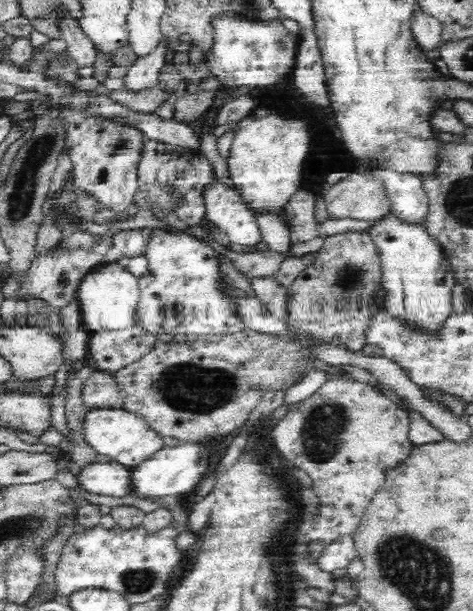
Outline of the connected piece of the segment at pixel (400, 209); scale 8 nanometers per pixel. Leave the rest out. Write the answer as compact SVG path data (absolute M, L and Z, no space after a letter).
M389 170L374 172L385 185L389 199L389 215L406 225L426 228L428 196L422 187L423 179L412 174L396 174Z

